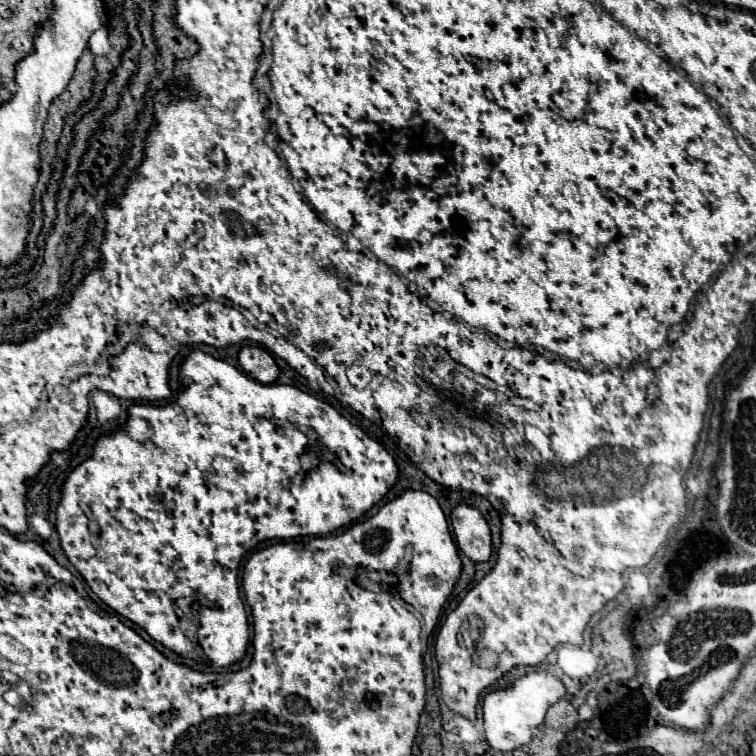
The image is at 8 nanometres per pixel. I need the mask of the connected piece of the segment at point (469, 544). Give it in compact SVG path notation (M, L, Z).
M456 505L450 515L452 527L458 527L458 547L472 561L488 561L492 553L490 525L472 505Z

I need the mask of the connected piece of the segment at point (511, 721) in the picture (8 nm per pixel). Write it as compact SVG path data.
M530 671L520 679L514 679L508 687L496 689L484 697L484 731L488 743L498 751L514 751L520 745L530 743L532 729L544 723L546 711L566 695L564 683L544 671Z

